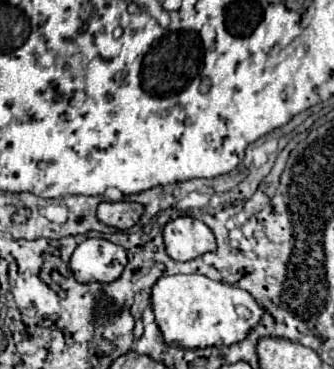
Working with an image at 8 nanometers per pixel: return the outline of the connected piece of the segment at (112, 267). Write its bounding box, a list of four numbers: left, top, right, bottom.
[69,237,127,283]

